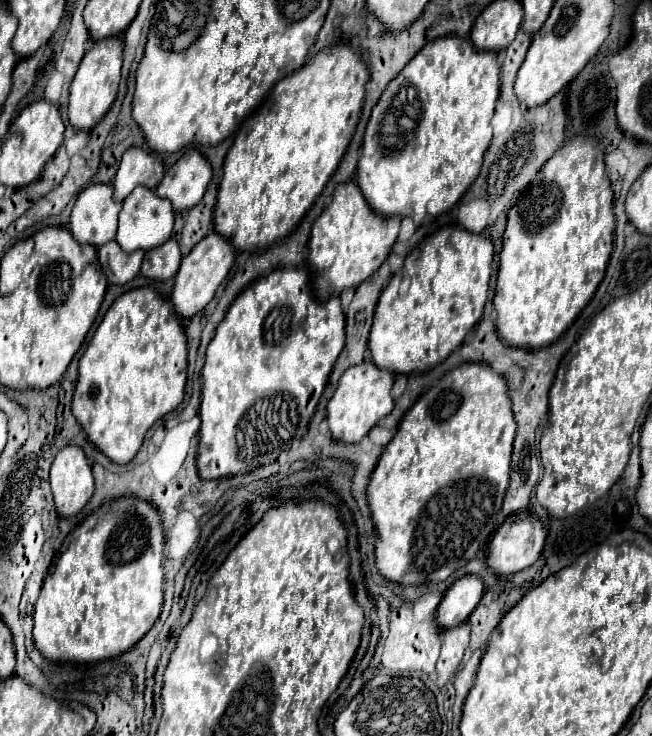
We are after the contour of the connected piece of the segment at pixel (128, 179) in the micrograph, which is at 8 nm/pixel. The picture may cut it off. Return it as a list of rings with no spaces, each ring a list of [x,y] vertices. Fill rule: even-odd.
[[[128,148],[120,160],[114,186],[114,200],[122,202],[136,186],[156,188],[164,176],[164,164],[158,156],[142,148]]]

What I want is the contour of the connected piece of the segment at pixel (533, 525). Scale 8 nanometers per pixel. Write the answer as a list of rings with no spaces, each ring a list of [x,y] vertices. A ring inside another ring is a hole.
[[[530,514],[508,526],[508,520],[494,534],[488,548],[488,566],[496,574],[516,574],[532,566],[544,548],[546,528],[538,516]]]

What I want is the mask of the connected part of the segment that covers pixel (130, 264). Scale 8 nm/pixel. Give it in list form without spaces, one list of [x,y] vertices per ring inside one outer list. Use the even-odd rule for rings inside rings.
[[[112,240],[98,248],[98,258],[102,264],[102,272],[106,272],[110,284],[126,284],[140,272],[144,252],[136,250],[132,254],[126,254],[118,246],[118,242]]]

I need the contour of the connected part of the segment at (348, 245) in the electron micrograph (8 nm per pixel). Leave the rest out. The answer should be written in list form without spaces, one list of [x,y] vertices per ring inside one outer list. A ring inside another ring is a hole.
[[[356,182],[338,184],[332,202],[316,218],[308,242],[308,266],[316,276],[314,292],[318,292],[318,298],[326,300],[330,292],[340,294],[346,288],[358,288],[358,284],[370,278],[388,258],[392,244],[398,238],[400,220],[400,216],[382,218],[374,214]]]

